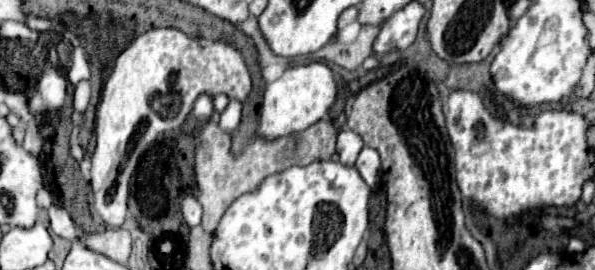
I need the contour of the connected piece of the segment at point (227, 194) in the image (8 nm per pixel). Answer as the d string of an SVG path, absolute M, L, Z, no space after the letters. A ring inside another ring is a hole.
M323 118L317 124L305 128L303 132L293 132L283 138L267 140L257 138L253 144L245 148L243 154L233 156L231 154L231 136L221 130L213 120L205 122L203 128L197 134L197 146L195 146L195 182L199 188L199 202L203 204L203 220L201 226L205 232L213 232L225 214L225 210L237 200L241 194L253 192L259 188L259 184L269 176L283 172L291 166L305 166L317 160L331 160L335 154L335 140L337 134L343 130L343 126L331 118Z

